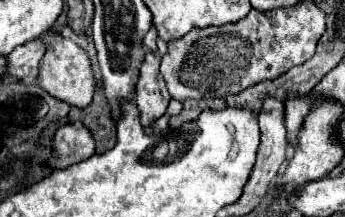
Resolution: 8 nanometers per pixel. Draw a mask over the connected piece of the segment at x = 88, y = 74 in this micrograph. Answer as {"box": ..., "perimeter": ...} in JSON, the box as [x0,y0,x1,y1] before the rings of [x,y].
{"box":[40,31,96,109],"perimeter":[[[52,31],[44,33],[44,41],[48,43],[48,51],[46,51],[42,67],[40,67],[42,89],[46,89],[52,97],[56,97],[58,101],[64,101],[72,107],[78,107],[78,109],[88,107],[92,103],[94,85],[96,85],[96,75],[94,75],[90,57],[72,39],[64,39],[62,35],[56,35]]]}

